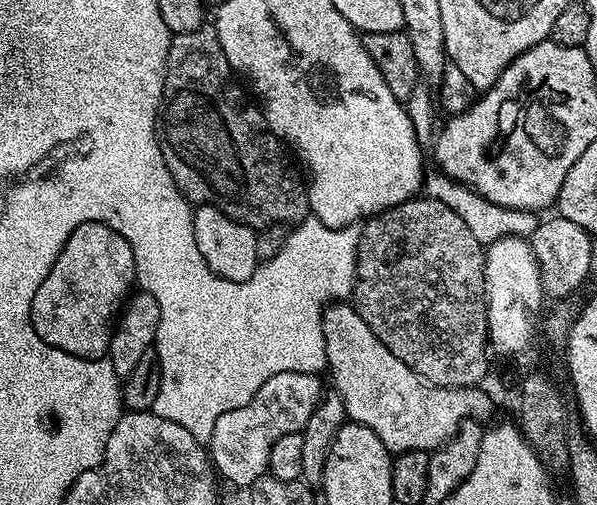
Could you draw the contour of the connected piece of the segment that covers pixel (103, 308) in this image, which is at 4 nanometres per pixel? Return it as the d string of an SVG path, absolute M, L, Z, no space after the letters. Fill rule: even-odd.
M102 223L79 225L67 237L51 273L35 289L31 321L35 333L47 345L84 359L108 356L115 320L134 286L135 261L131 245L115 229Z

